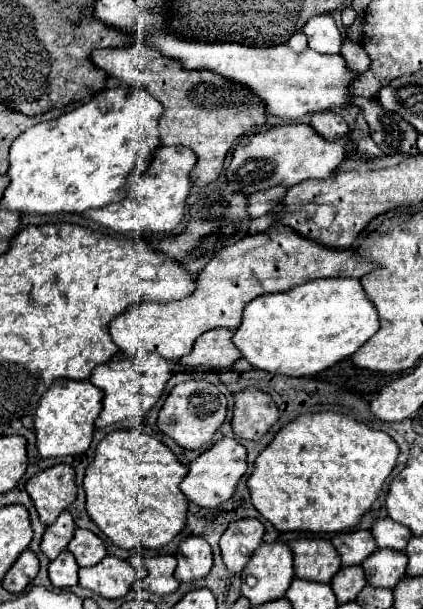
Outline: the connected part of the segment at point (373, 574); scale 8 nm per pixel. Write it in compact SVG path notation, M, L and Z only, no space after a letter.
M377 549L363 563L363 569L369 585L393 589L405 577L407 555L395 549Z

